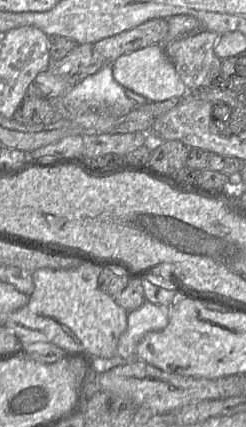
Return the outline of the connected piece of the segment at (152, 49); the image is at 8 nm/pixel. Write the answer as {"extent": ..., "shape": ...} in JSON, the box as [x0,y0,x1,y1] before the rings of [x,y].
{"extent":[112,45,187,101],"shape":[[[150,45],[118,57],[112,64],[114,79],[124,88],[130,89],[151,101],[181,98],[187,87],[179,77],[174,64],[165,53],[163,45]]]}

